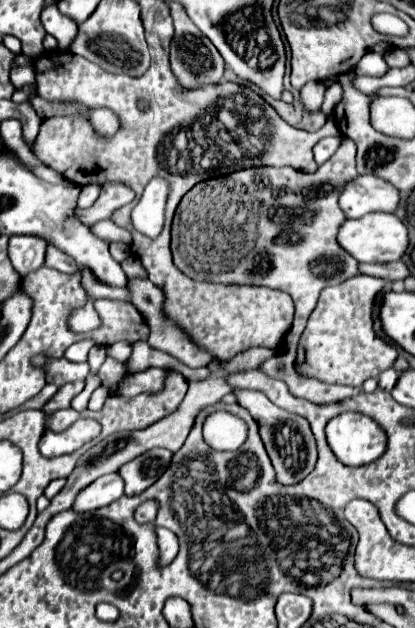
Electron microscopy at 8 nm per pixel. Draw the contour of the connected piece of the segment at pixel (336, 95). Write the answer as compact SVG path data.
M337 81L327 87L321 107L321 111L326 116L333 115L335 107L342 99L342 93L342 87Z

